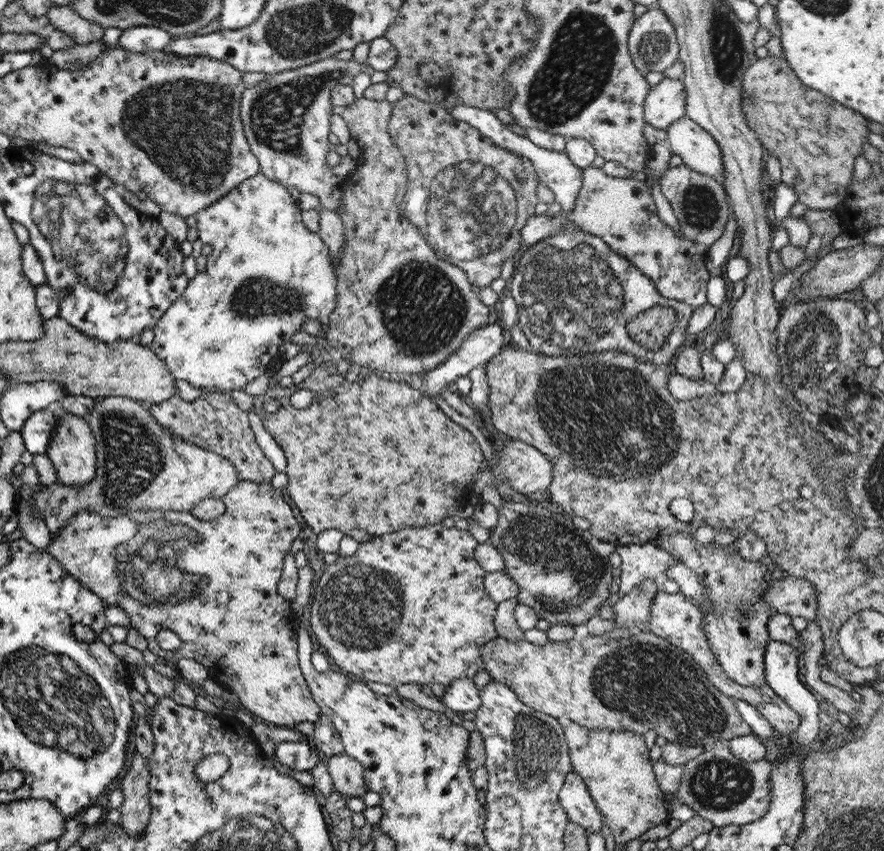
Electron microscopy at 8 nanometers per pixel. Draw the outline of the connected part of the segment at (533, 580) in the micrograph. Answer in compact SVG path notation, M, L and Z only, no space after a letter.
M508 499L497 509L496 523L489 530L486 543L497 549L503 559L503 572L517 585L515 599L530 606L538 618L549 625L565 623L575 627L585 624L592 614L595 616L595 608L607 599L613 576L607 555L614 551L615 545L591 536L588 530L575 528L571 517L550 512L536 502L525 505Z

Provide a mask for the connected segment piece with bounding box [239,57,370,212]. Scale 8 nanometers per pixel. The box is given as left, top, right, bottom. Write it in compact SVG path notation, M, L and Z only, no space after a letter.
M330 57L296 69L266 75L263 82L246 87L240 98L240 121L251 154L257 159L259 173L288 189L296 188L300 193L316 196L322 209L336 212L340 210L342 208L340 185L346 176L335 176L331 167L325 163L325 155L329 152L327 136L330 132L329 121L333 108L330 102L330 89L335 85L349 85L352 78L366 68L370 66L357 63L353 59L340 62L335 57Z

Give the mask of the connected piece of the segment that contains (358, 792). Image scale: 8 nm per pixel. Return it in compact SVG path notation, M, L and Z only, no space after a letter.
M343 754L324 759L333 789L346 797L362 798L366 792L359 762Z

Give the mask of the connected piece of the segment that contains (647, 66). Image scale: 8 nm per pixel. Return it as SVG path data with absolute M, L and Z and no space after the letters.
M656 5L634 18L626 45L635 69L641 74L663 73L678 60L674 28Z

